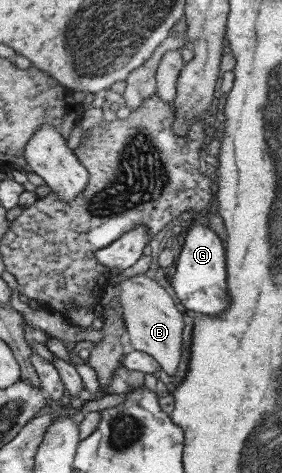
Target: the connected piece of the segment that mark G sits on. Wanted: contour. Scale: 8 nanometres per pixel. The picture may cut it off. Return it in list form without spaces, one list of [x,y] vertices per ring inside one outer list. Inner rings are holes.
[[[192,222],[188,230],[182,233],[182,244],[180,255],[178,255],[176,264],[176,274],[171,280],[172,287],[176,292],[176,296],[188,310],[193,310],[200,315],[219,315],[228,305],[228,273],[226,273],[226,251],[224,242],[209,227],[204,226],[200,222]]]

